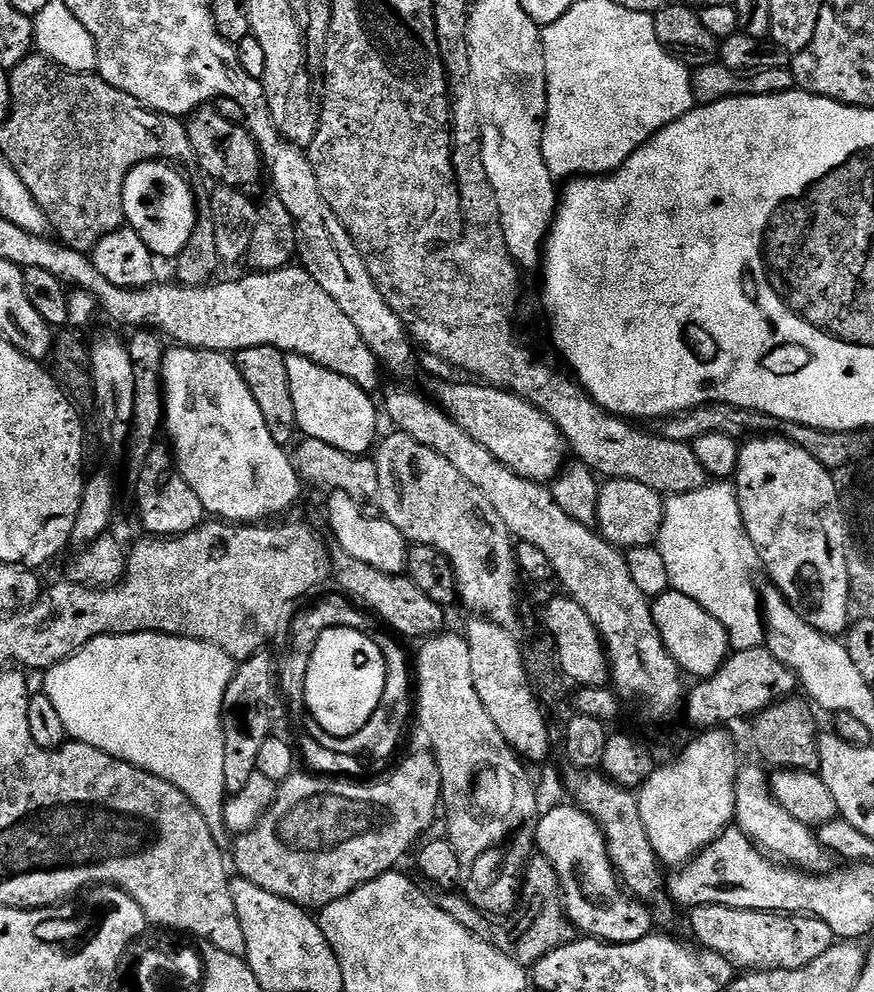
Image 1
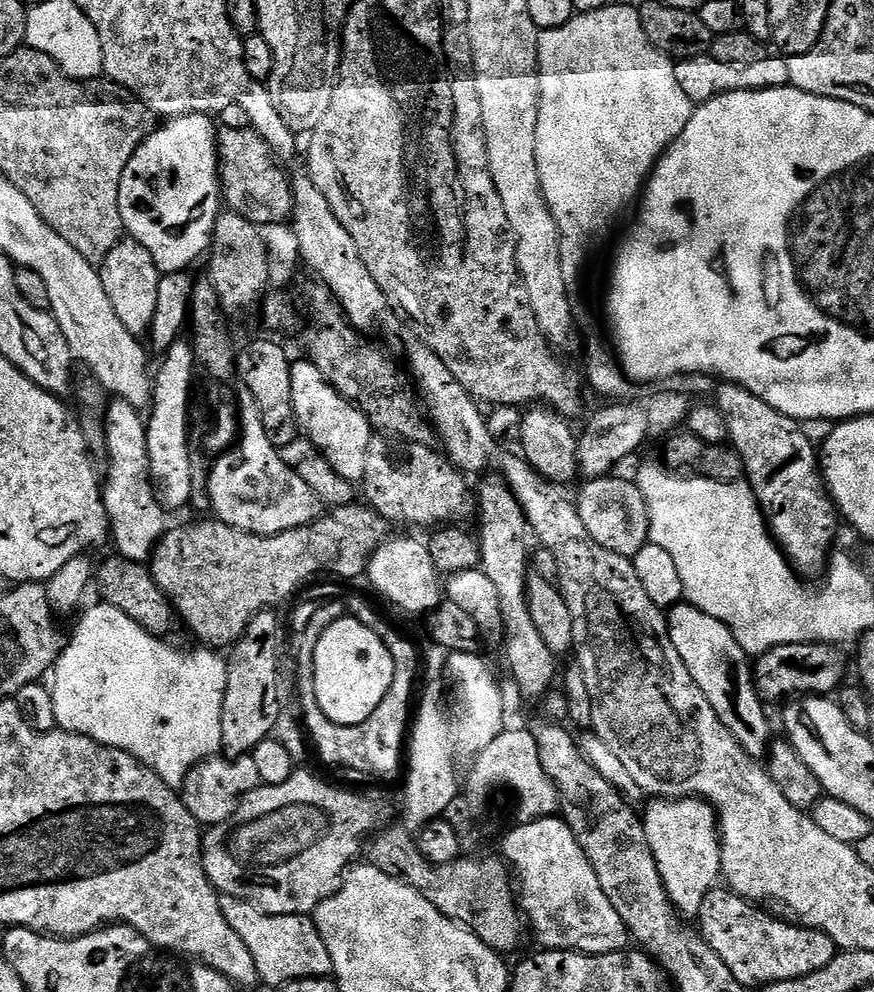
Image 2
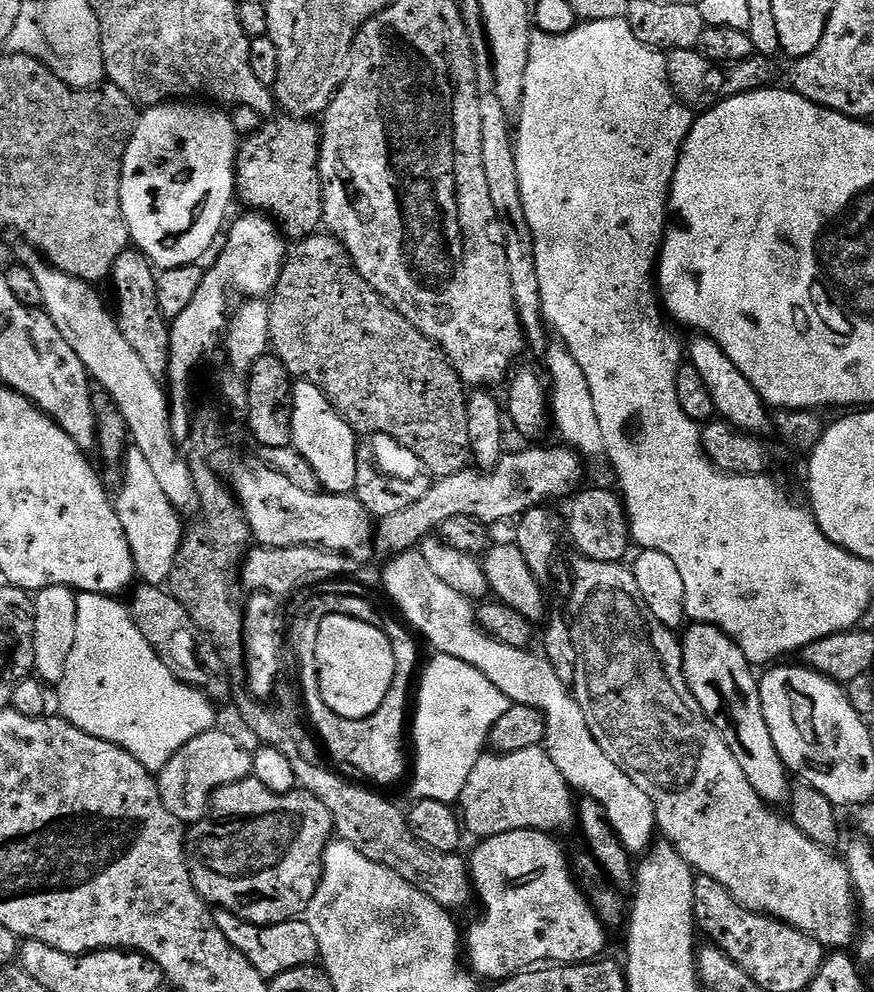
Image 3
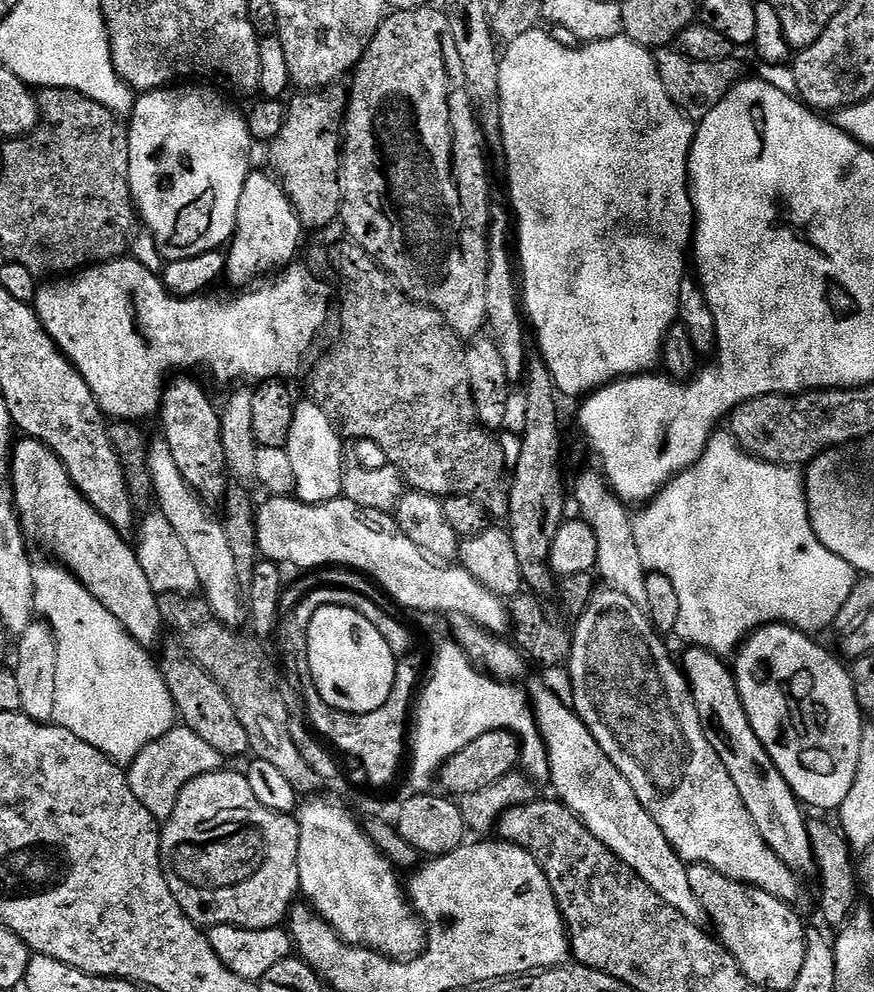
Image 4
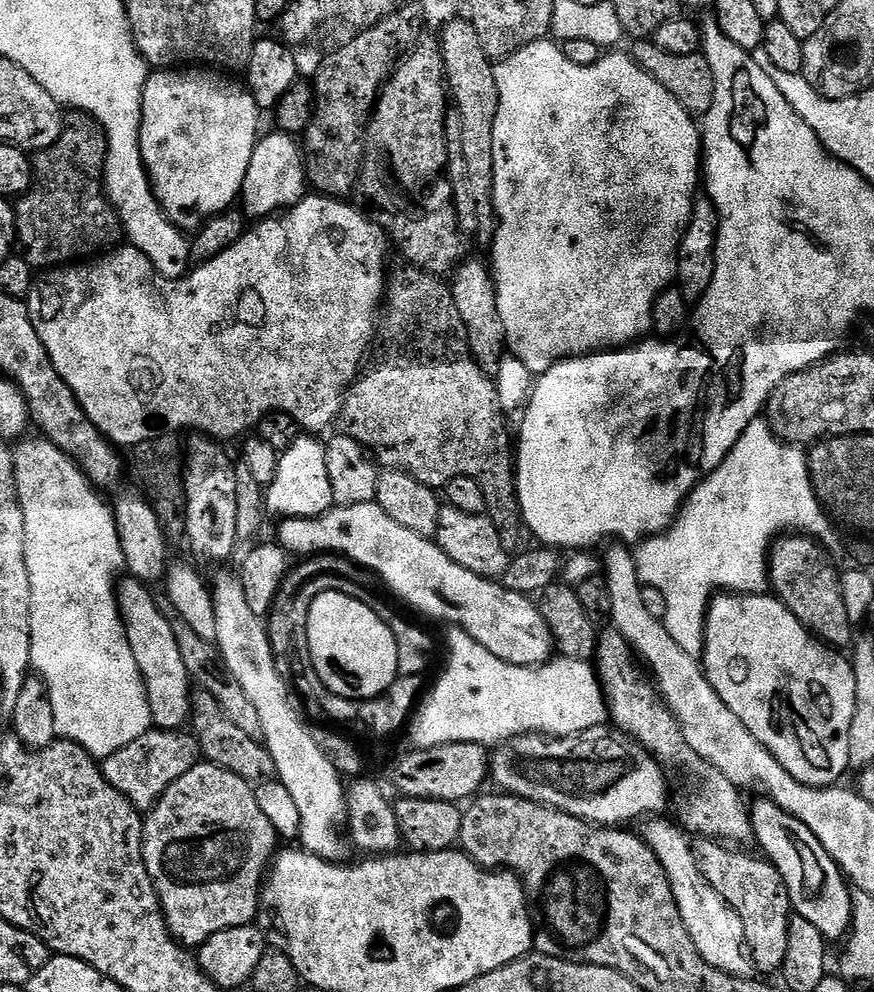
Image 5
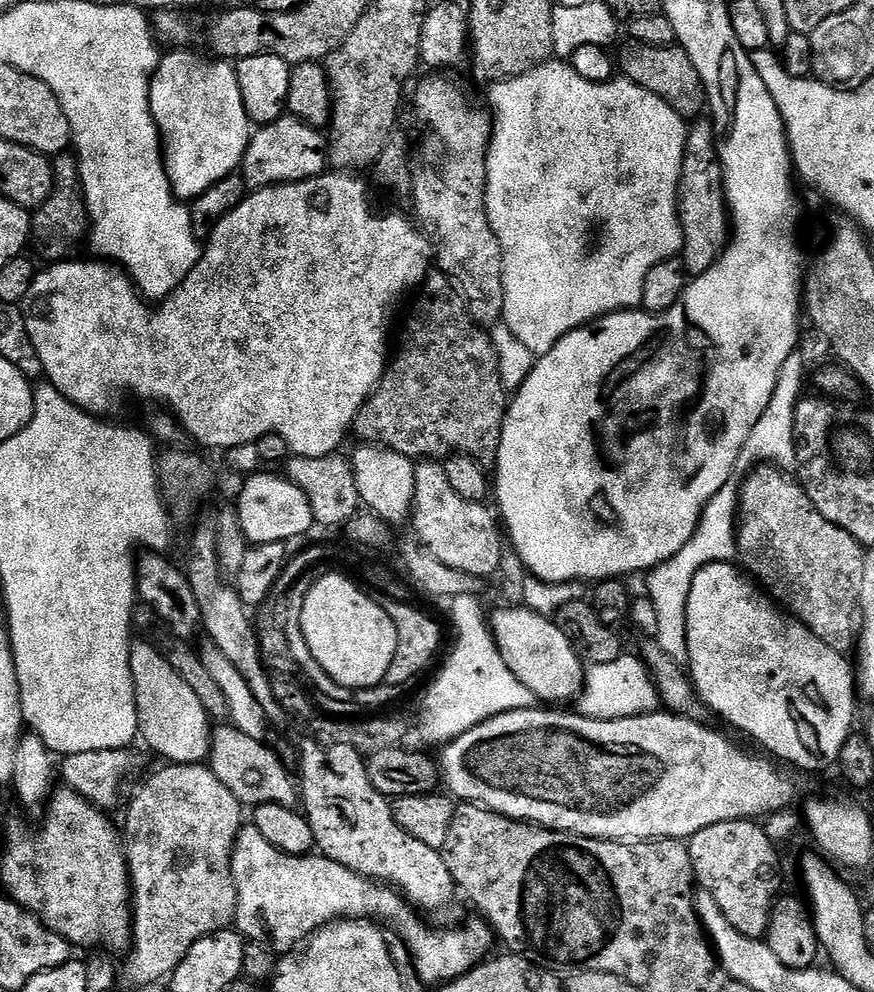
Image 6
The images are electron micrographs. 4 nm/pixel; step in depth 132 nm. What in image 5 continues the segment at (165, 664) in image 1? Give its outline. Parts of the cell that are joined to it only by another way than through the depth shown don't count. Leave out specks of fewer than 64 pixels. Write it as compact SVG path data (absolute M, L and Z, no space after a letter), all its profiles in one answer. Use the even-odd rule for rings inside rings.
M35 438L25 439L19 449L15 449L12 465L16 475L16 493L22 508L24 519L24 553L26 554L26 570L30 574L30 642L32 643L32 668L35 675L43 680L48 689L48 701L54 712L54 726L57 737L71 740L73 744L87 750L93 758L103 758L122 750L122 746L130 746L134 738L142 738L153 727L150 714L150 702L146 698L146 686L142 674L138 670L138 662L134 662L134 650L130 650L130 642L126 638L124 623L120 617L120 606L116 602L118 575L116 571L124 568L122 546L118 542L116 514L111 503L103 500L101 493L88 481L80 465L62 449L48 440Z

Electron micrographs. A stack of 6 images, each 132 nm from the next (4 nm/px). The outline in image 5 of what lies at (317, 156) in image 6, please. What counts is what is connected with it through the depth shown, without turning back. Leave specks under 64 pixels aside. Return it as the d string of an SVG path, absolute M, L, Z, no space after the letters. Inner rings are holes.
M272 130L269 136L261 135L254 146L250 167L242 182L238 200L242 211L248 218L271 218L287 209L293 208L303 200L310 188L306 156L298 145L297 137L288 136L279 130Z

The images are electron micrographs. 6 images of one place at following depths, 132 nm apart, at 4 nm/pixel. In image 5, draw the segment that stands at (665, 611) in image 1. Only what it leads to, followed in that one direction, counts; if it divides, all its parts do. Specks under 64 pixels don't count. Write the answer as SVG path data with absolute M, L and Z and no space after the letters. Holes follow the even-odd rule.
M760 798L757 801L757 804L753 803L750 808L752 834L755 843L758 842L764 847L763 855L771 860L778 874L782 874L786 882L786 890L792 899L793 913L806 918L806 922L810 922L813 926L818 926L825 940L843 941L852 927L852 909L848 906L832 908L834 865L830 854L826 854L822 842L814 838L810 826L802 826L802 822L794 818L794 814L782 810L782 806L778 806L773 800Z

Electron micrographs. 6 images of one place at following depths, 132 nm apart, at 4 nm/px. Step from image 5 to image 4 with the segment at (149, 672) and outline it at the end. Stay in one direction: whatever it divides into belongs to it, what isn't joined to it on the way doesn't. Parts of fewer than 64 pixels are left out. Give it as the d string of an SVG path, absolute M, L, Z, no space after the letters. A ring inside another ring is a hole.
M20 438L15 441L10 461L10 475L12 477L12 493L16 499L16 511L20 514L20 527L29 541L37 540L44 544L48 552L53 552L55 559L67 568L79 580L114 618L118 618L120 625L125 628L144 648L155 649L160 640L160 631L165 631L166 621L160 613L160 598L146 579L142 571L142 562L138 562L136 549L131 543L127 544L125 537L74 486L66 466L50 451L46 445L31 438Z

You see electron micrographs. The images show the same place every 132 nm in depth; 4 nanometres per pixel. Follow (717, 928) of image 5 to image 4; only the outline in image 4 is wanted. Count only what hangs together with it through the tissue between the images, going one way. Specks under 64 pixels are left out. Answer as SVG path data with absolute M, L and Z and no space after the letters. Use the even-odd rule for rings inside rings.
M544 682L534 685L532 692L530 691L530 707L535 712L536 723L540 727L548 751L550 784L556 787L555 795L591 830L594 838L598 838L598 842L605 844L619 860L633 868L646 882L646 886L650 886L650 890L654 890L654 894L662 898L662 902L670 902L674 910L678 910L695 924L703 925L706 920L704 904L694 894L694 890L690 890L688 865L670 846L666 834L658 830L658 822L654 822L654 818L645 810L642 802L638 802L630 782L626 782L626 778L622 778L614 762L610 762L610 758L604 756L604 751L600 749L598 742L594 742L594 734L590 734L590 730L575 711L564 703L561 696Z

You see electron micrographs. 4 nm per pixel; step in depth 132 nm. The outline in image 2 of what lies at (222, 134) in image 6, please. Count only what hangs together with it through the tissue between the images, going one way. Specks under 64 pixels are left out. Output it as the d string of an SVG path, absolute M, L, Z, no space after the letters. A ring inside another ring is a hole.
M190 114L169 119L145 138L143 146L136 151L134 158L130 158L122 174L118 201L119 223L126 232L128 227L127 235L131 239L150 250L161 273L191 269L191 264L211 249L214 226L222 211L220 169L216 159L217 131L212 116Z

